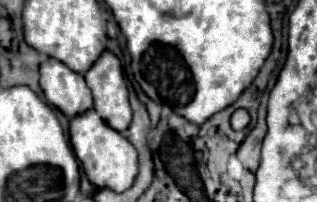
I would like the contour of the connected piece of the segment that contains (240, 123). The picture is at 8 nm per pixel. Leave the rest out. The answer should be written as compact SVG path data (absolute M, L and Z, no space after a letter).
M235 110L231 116L231 126L235 130L245 130L249 124L249 112L247 110Z

